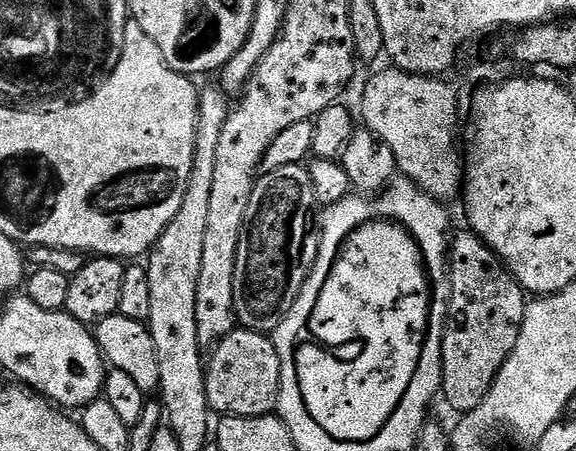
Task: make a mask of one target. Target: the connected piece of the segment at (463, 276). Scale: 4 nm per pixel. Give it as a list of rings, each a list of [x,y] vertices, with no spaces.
[[[464,231],[456,237],[454,234],[449,241],[450,251],[451,281],[449,277],[449,292],[445,297],[445,320],[441,325],[443,335],[441,397],[442,400],[447,400],[449,408],[456,409],[459,415],[466,415],[472,413],[483,402],[485,395],[489,395],[501,367],[517,347],[517,339],[521,335],[529,301],[523,286],[512,275],[510,269],[476,233]]]

